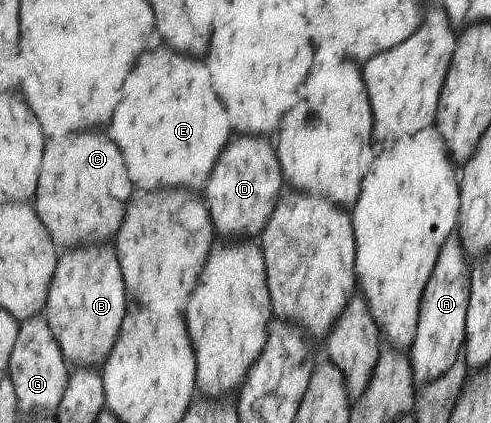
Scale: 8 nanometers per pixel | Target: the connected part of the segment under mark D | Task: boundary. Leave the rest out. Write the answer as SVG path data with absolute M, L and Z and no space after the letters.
M236 134L232 142L224 146L220 162L216 162L212 178L206 188L206 198L210 200L210 214L220 232L220 236L216 236L216 239L252 240L256 234L262 236L276 208L276 198L280 196L280 190L282 190L282 168L276 150L272 148L272 140L268 136Z

